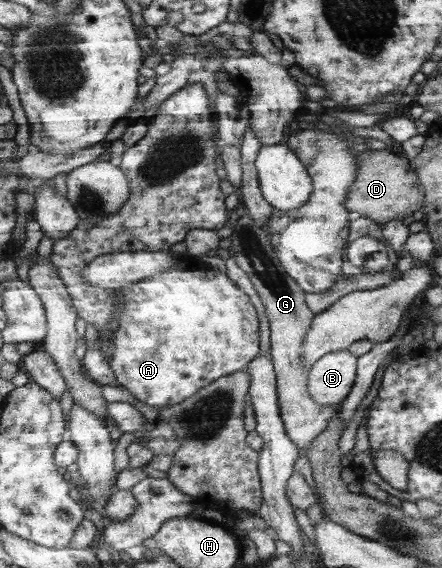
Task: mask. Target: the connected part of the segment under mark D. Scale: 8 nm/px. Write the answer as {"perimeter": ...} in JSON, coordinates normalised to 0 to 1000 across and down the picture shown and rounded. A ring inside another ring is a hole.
{"perimeter":[[[837,262],[810,269],[808,282],[808,313],[781,354],[790,371],[808,371],[819,382],[844,386],[862,396],[889,386],[912,387],[941,371],[957,371],[964,333],[934,299],[928,278],[919,278],[900,264]]]}

